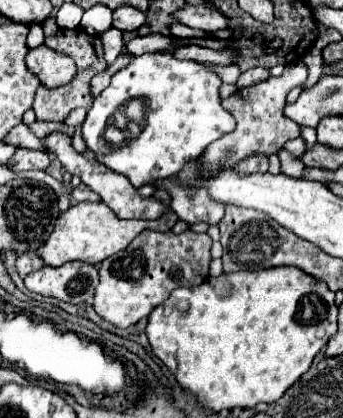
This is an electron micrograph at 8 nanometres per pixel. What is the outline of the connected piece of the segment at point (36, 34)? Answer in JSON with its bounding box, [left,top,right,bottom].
[28,24,44,48]

